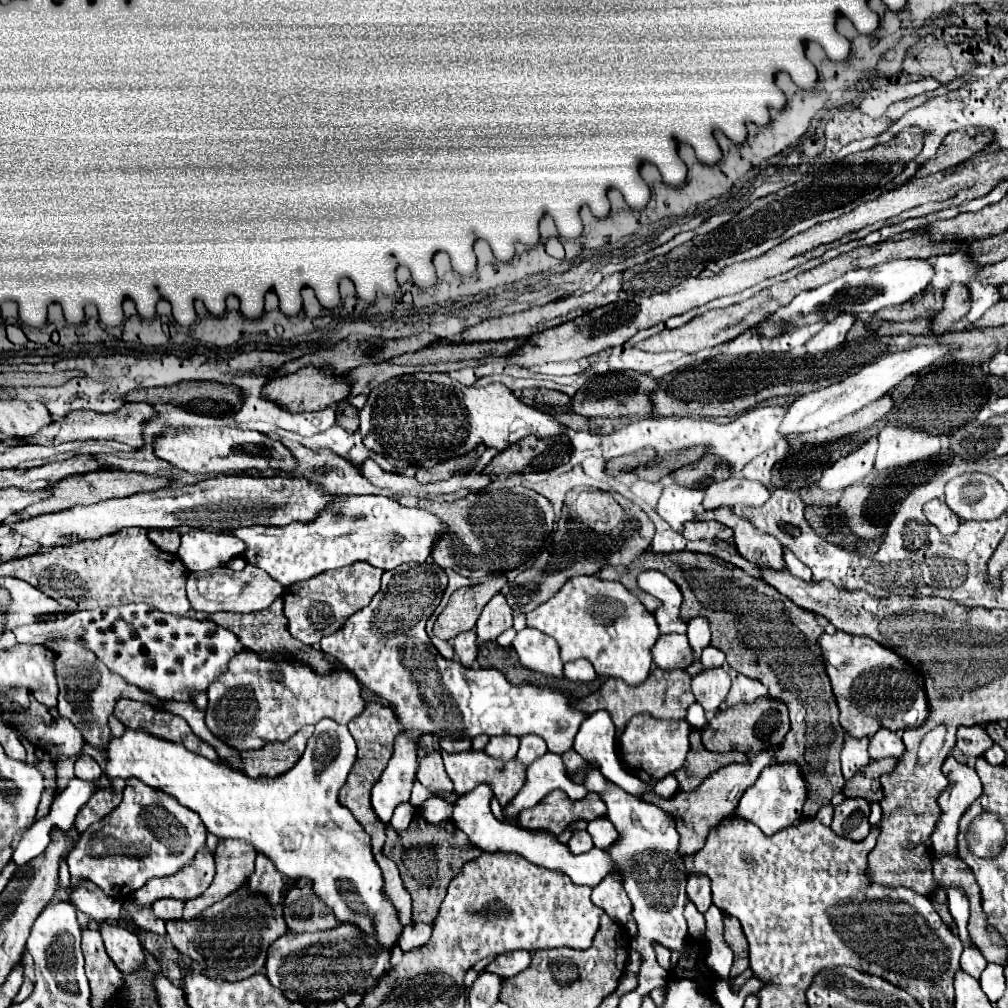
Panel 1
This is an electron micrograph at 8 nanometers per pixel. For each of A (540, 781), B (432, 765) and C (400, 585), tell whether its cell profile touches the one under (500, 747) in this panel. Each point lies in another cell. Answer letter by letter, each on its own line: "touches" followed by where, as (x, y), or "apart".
A: apart
B: apart
C: touches (508, 734)

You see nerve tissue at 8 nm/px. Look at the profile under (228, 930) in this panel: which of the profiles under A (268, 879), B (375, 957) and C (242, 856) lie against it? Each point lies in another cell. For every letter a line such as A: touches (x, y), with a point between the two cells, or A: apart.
A: touches (263, 895)
B: touches (268, 949)
C: touches (212, 905)

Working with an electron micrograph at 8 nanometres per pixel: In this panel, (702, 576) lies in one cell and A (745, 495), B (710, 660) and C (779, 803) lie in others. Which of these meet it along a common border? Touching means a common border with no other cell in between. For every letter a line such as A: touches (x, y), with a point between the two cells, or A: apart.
A: apart
B: touches (721, 651)
C: touches (804, 780)

